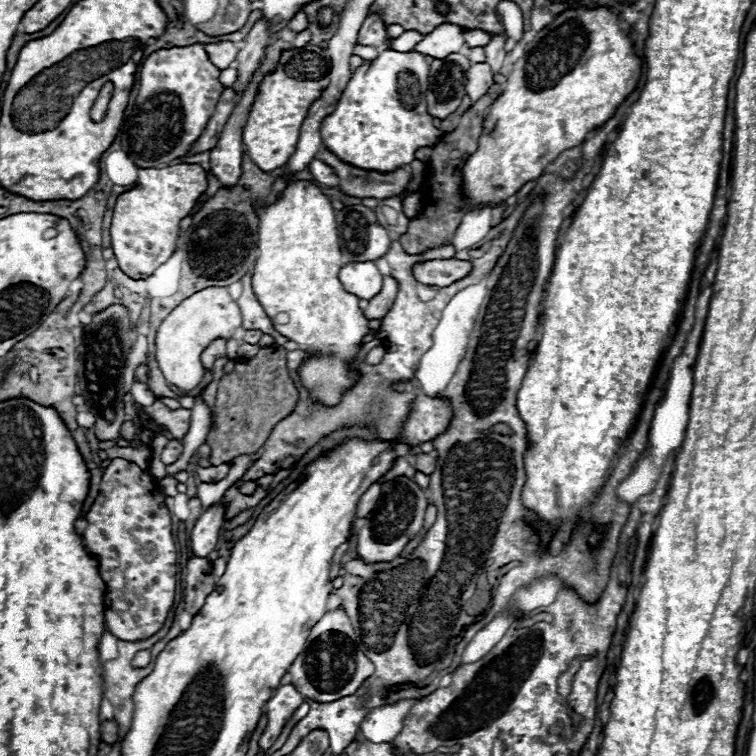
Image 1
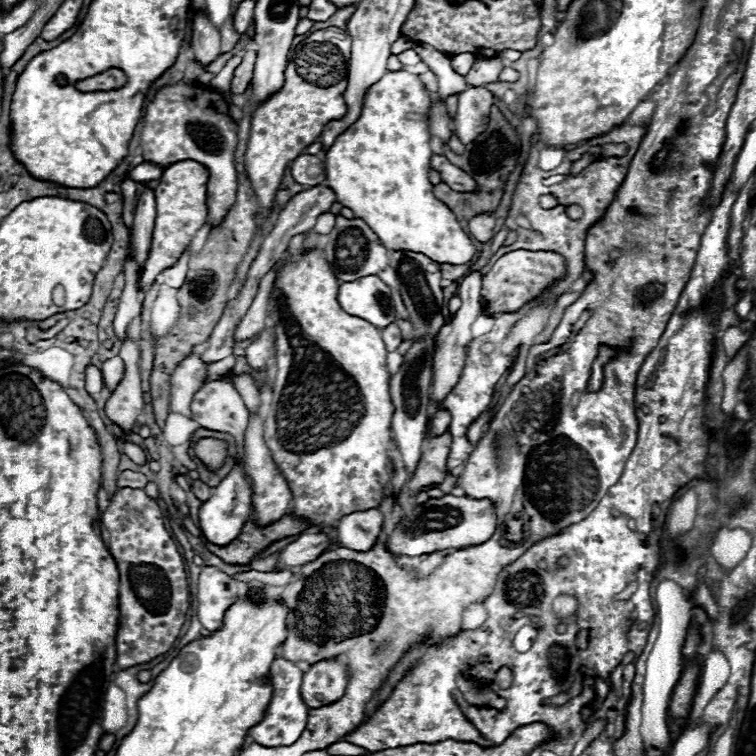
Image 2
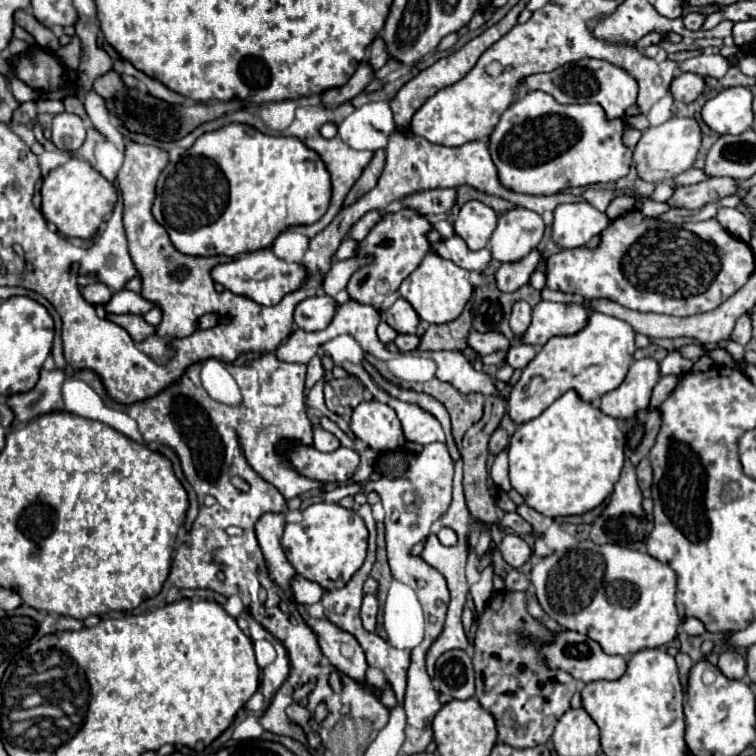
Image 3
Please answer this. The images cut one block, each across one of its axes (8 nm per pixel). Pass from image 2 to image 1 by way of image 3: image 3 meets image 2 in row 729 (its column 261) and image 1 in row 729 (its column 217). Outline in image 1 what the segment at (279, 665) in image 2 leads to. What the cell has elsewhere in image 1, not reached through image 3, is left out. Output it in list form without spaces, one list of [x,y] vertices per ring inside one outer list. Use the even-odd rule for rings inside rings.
[[[292,684],[278,686],[272,692],[270,700],[264,706],[264,712],[268,714],[268,728],[264,730],[264,734],[258,740],[260,750],[268,750],[278,740],[284,724],[292,718],[292,714],[296,712],[296,708],[302,702],[304,702],[304,696]]]

